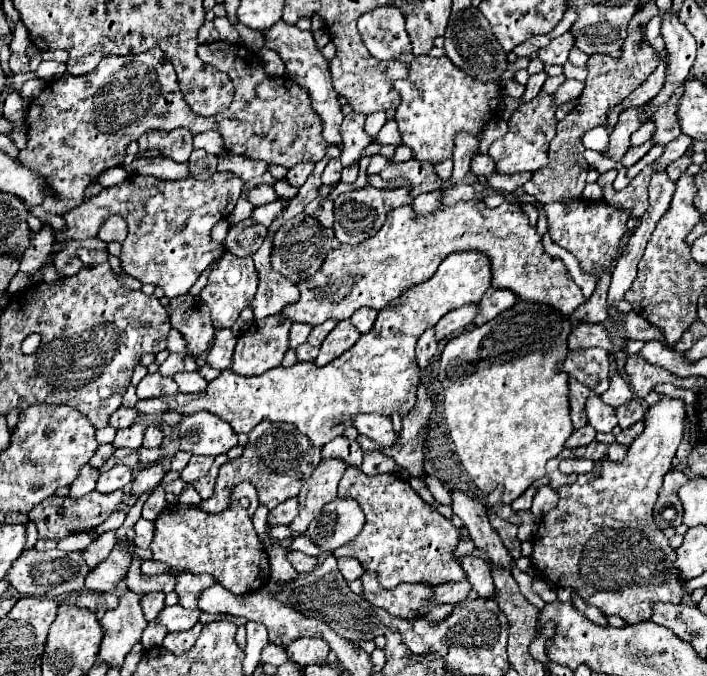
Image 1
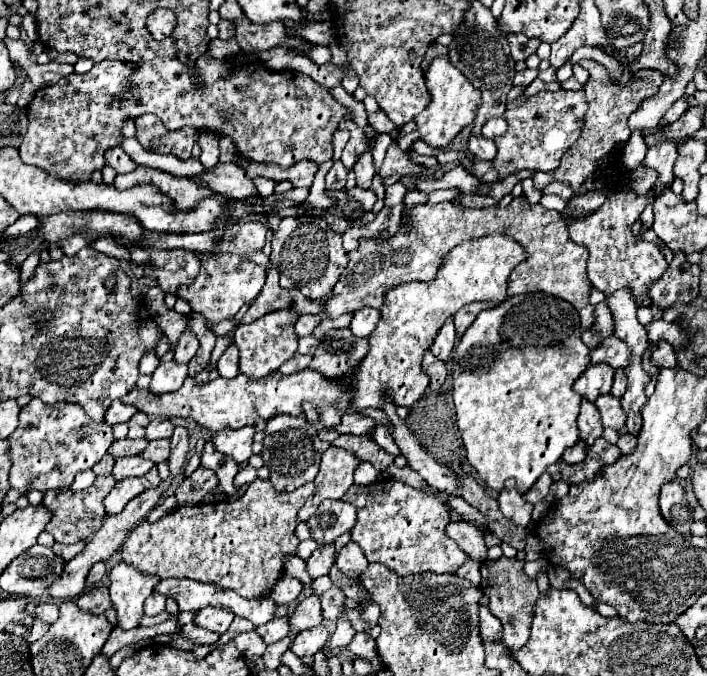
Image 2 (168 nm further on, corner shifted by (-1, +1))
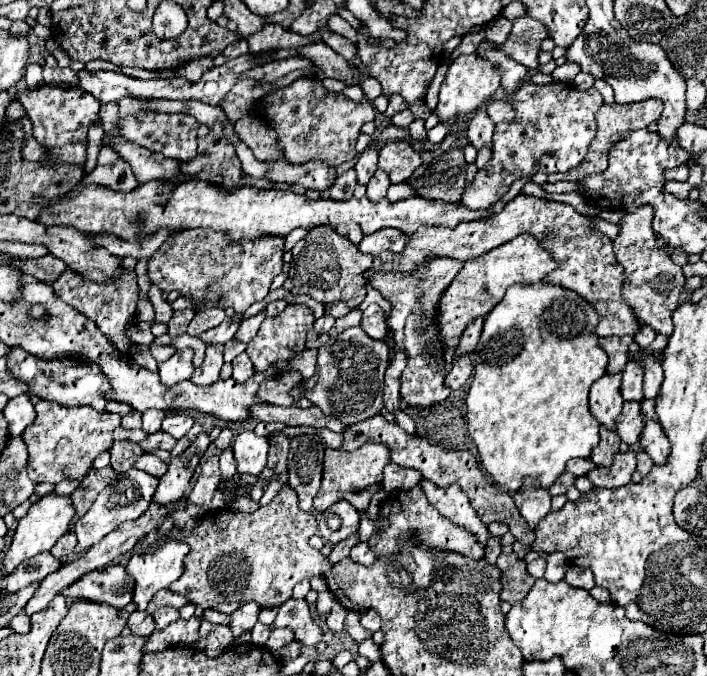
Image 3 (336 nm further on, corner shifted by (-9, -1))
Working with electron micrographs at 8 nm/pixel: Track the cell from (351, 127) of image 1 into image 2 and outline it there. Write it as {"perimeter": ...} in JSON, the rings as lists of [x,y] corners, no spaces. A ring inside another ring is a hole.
{"perimeter":[[[364,150],[364,154],[356,160],[354,174],[356,174],[356,184],[358,184],[360,188],[370,188],[370,180],[372,180],[372,176],[374,176],[372,152],[370,152],[370,150]]]}

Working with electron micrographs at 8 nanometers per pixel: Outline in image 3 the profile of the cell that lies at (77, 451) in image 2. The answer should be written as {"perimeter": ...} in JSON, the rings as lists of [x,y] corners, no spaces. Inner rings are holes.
{"perimeter":[[[40,400],[36,404],[36,420],[30,424],[22,438],[28,446],[28,476],[34,482],[52,482],[58,484],[66,478],[82,480],[92,468],[96,456],[112,448],[112,432],[120,426],[122,416],[110,412],[96,412],[90,406],[66,408],[62,404],[52,404]]]}

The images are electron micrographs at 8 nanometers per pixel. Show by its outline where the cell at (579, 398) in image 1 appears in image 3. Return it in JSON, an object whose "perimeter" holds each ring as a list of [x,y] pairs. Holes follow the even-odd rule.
{"perimeter":[[[606,426],[600,428],[600,444],[596,446],[594,454],[592,454],[592,462],[598,466],[612,466],[614,462],[614,454],[620,448],[620,436],[616,436],[616,432],[608,430]]]}

